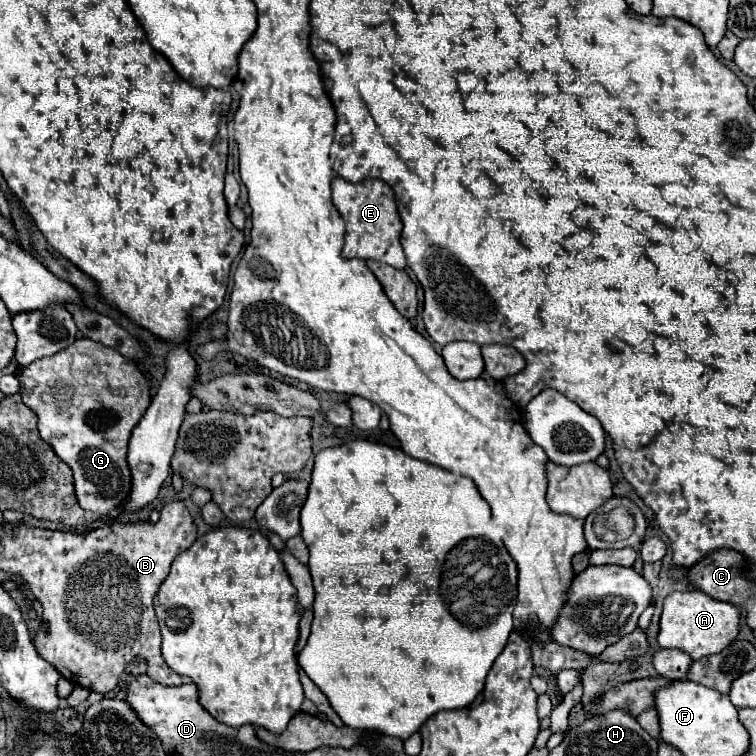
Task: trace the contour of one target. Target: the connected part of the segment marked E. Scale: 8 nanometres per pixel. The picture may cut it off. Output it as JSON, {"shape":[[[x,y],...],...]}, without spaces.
{"shape":[[[341,176],[331,180],[333,186],[333,204],[345,218],[345,244],[341,250],[343,258],[361,258],[361,260],[377,260],[389,264],[393,268],[405,268],[405,254],[399,244],[401,236],[401,218],[395,204],[395,194],[381,180],[363,180],[363,182],[347,182]]]}

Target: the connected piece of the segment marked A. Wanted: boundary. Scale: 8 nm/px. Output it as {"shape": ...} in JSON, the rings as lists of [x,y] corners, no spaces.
{"shape":[[[673,592],[665,598],[657,640],[661,648],[679,648],[699,660],[725,650],[737,638],[739,622],[741,614],[733,604],[719,602],[703,592]]]}

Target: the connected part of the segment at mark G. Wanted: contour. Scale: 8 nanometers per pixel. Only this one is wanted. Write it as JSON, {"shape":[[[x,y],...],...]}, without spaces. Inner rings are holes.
{"shape":[[[81,338],[51,358],[35,360],[21,370],[21,398],[39,418],[39,436],[73,470],[79,506],[107,516],[131,494],[127,444],[133,428],[151,404],[145,376],[117,350]]]}

